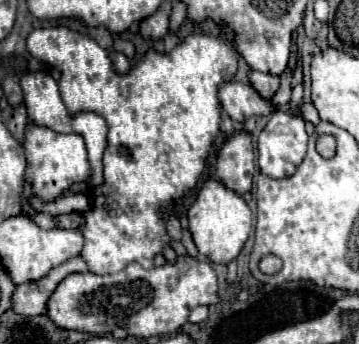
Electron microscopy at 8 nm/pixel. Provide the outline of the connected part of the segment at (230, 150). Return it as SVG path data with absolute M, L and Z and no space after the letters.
M234 133L220 149L216 177L234 193L244 195L252 189L254 149L248 133Z

